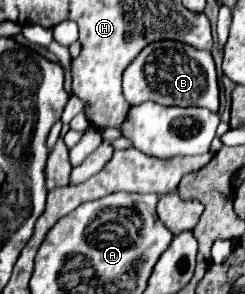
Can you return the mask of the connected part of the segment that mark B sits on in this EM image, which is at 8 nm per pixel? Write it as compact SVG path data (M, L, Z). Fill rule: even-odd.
M153 41L147 45L123 73L123 95L129 105L155 101L161 105L179 107L205 107L213 113L219 111L219 81L213 55L197 51L179 41Z

